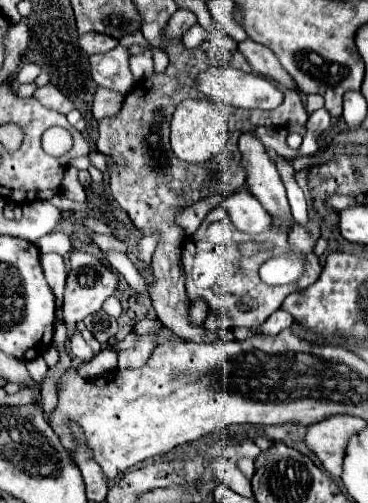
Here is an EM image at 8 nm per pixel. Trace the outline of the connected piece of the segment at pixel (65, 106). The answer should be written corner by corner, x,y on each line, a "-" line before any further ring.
48,83
48,85
44,85
44,87
38,87
38,89
34,91
34,99
36,99
38,103
42,103
44,107
48,107
48,109
52,109
52,111
58,111
58,113
62,113
62,115
66,115
68,111
74,109
72,103
70,103
70,99
64,97
52,83

